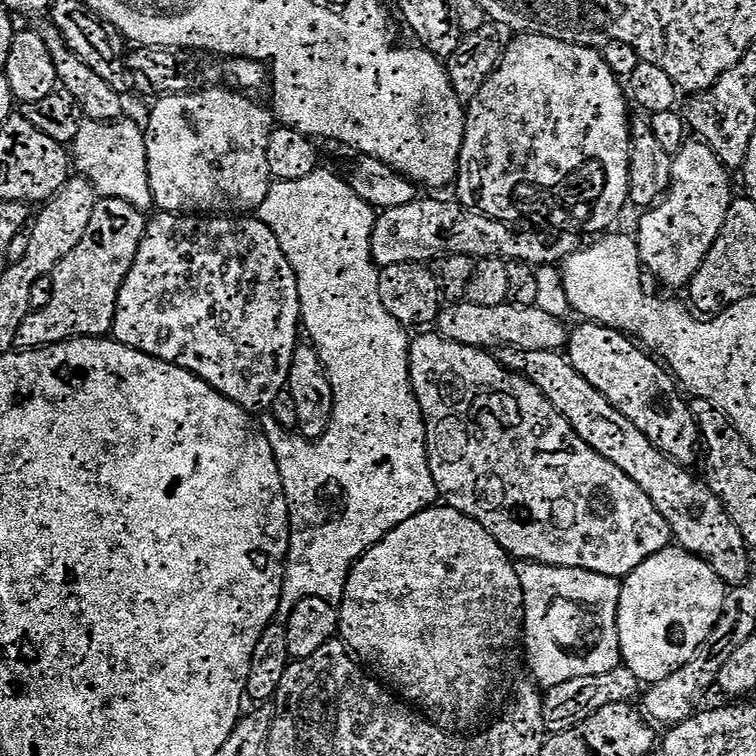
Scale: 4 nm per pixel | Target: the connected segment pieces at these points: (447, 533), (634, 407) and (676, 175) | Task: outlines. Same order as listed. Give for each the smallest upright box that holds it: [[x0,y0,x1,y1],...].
[[339,506,524,734],[566,322,702,465],[634,138,734,289]]

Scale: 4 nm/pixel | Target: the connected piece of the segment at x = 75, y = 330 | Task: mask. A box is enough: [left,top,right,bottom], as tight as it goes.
[19,197,150,349]

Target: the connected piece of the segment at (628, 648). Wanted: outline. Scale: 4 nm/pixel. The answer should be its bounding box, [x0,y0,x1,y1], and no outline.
[616,546,726,686]

